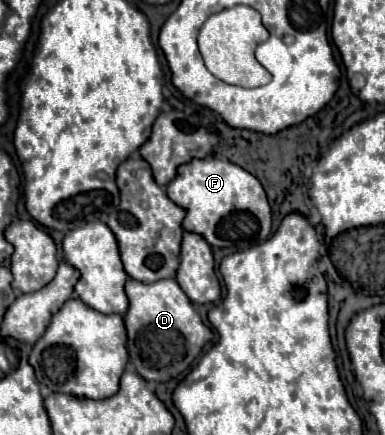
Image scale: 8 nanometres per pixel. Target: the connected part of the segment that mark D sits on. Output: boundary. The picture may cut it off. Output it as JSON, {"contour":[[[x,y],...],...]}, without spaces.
{"contour":[[[128,279],[126,295],[130,299],[128,313],[124,315],[128,327],[126,349],[130,355],[130,363],[146,381],[164,383],[178,377],[194,363],[202,347],[212,341],[212,329],[202,323],[192,301],[182,291],[176,279],[160,279],[154,283]]]}

